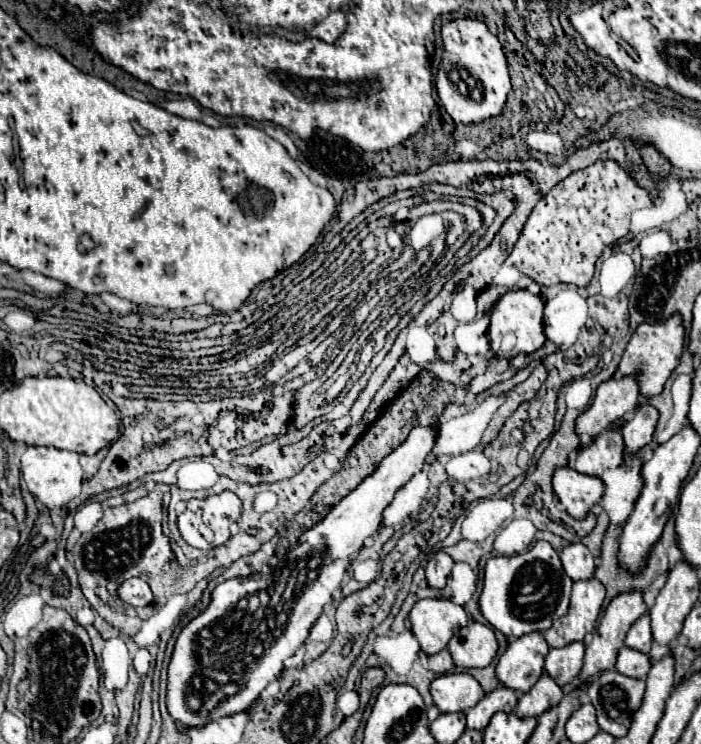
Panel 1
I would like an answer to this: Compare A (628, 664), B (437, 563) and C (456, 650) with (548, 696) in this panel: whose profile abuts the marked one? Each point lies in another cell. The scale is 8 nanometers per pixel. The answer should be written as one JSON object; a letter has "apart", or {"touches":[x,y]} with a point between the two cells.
{"A":"apart","B":"apart","C":"apart"}

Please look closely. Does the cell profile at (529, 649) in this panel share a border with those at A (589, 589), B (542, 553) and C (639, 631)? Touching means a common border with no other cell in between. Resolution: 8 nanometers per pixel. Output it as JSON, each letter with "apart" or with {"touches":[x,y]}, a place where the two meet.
{"A":{"touches":[545,639]},"B":{"touches":[526,633]},"C":"apart"}

